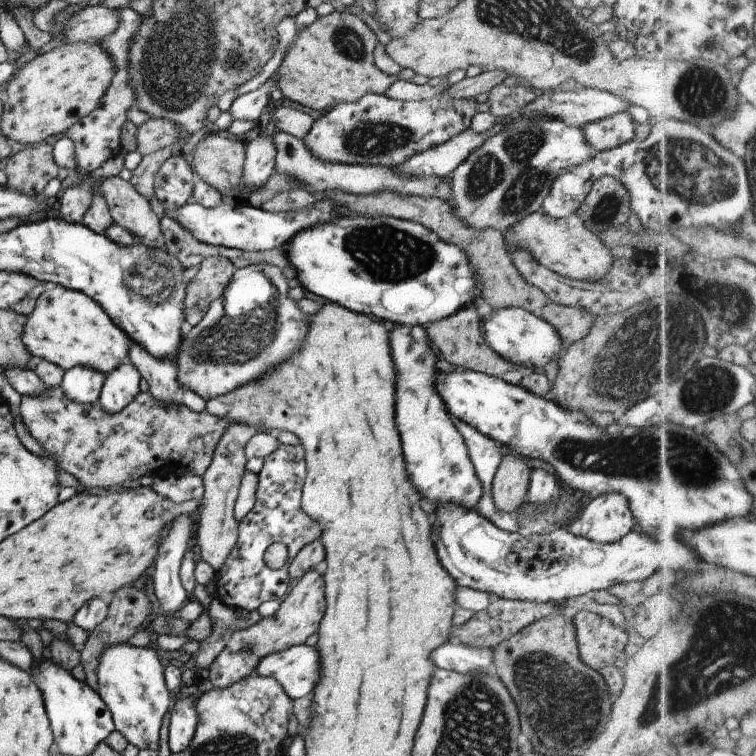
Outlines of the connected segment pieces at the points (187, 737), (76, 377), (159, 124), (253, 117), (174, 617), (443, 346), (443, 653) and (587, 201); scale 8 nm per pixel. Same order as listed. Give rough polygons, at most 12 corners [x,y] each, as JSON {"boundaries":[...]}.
{"boundaries":[[[189,698],[174,704],[169,747],[190,746],[199,714]],[[87,366],[63,374],[60,386],[77,403],[99,398],[105,374]],[[169,119],[137,127],[142,155],[183,145],[187,136]],[[273,74],[227,110],[234,121],[261,123],[276,88]],[[196,515],[171,522],[159,543],[152,590],[165,610],[169,634],[185,636],[179,617],[187,590],[179,570],[194,544]],[[474,303],[426,326],[443,365],[500,377],[518,369],[485,341]],[[446,642],[432,652],[438,668],[498,677],[493,649]],[[617,178],[594,181],[577,213],[599,236],[626,224],[629,192]]]}

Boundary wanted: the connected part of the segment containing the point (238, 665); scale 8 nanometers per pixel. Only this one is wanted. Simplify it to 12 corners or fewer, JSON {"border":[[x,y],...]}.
{"border":[[320,539],[285,567],[300,578],[272,616],[236,629],[209,666],[226,688],[304,645],[327,604]]}

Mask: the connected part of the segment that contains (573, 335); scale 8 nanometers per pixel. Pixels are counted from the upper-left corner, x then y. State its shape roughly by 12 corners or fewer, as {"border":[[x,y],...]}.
{"border":[[546,303],[540,316],[564,349],[584,338],[595,320],[585,308]]}

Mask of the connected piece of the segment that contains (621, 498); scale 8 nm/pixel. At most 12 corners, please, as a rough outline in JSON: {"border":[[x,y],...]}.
{"border":[[594,497],[576,532],[610,544],[637,529],[629,502]]}

